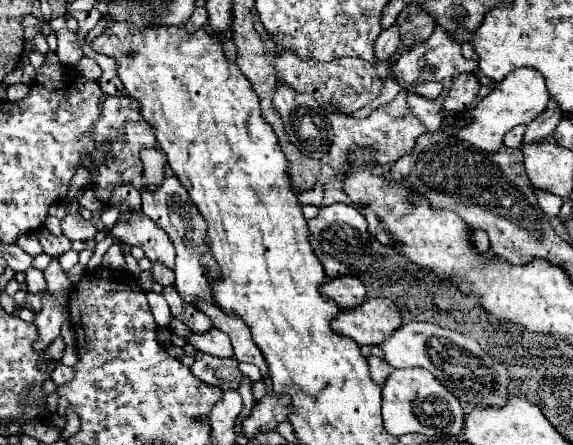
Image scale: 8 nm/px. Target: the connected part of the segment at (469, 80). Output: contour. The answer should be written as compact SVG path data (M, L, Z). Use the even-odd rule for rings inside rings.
M461 73L459 77L453 79L453 85L443 101L443 107L447 111L465 111L465 109L471 109L475 99L477 99L477 93L479 93L479 81L473 73Z

